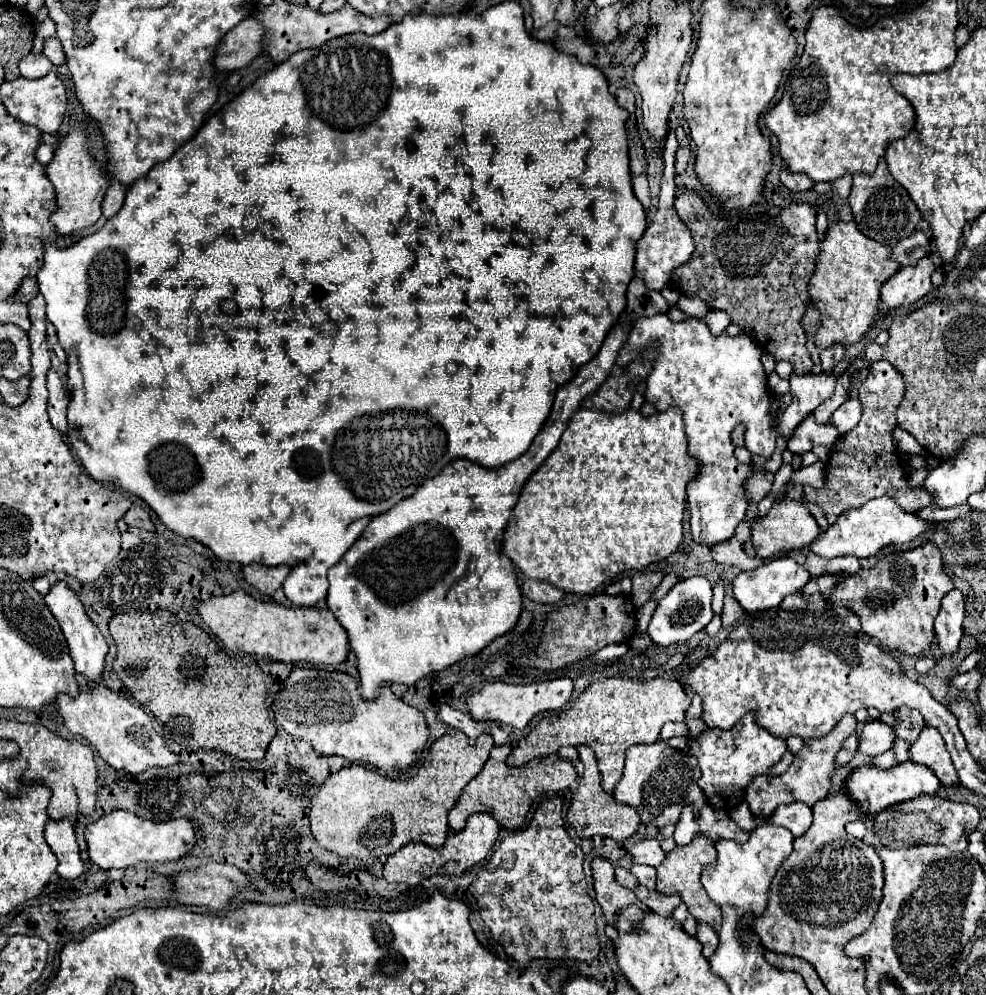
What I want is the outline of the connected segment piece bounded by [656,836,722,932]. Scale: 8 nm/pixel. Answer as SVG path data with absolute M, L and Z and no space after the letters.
M696 836L696 840L692 840L692 844L676 846L674 850L670 850L666 854L664 862L656 868L656 872L658 872L656 890L660 894L678 894L682 898L682 902L688 906L688 912L698 922L706 922L706 924L710 924L718 932L720 930L720 922L722 922L720 908L712 900L708 900L708 894L704 892L704 886L700 882L702 868L712 864L714 860L716 860L716 850L714 850L714 842L708 840L708 836Z

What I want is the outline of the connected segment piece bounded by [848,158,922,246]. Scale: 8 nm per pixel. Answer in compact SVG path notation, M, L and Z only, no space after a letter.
M880 158L878 166L872 174L854 174L852 178L854 178L854 184L852 184L848 202L850 202L854 220L862 234L866 234L868 238L872 238L880 244L894 246L904 236L910 236L914 232L914 228L922 216L920 216L916 204L912 202L912 198L908 196L908 192L888 172L884 158Z

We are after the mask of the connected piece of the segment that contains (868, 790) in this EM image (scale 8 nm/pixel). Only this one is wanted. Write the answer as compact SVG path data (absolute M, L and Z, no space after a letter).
M910 760L904 764L896 764L890 770L880 770L876 766L862 766L862 768L852 770L852 774L844 780L844 790L852 796L852 800L858 802L860 810L870 816L874 816L876 812L892 804L916 798L920 794L936 794L938 788L940 788L940 780L934 776L934 772Z

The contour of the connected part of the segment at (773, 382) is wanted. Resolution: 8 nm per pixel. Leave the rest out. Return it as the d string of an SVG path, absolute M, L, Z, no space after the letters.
M776 371L771 372L768 377L768 387L774 391L775 394L781 395L789 391L790 385L789 385L789 379L782 379L778 374L776 374Z

